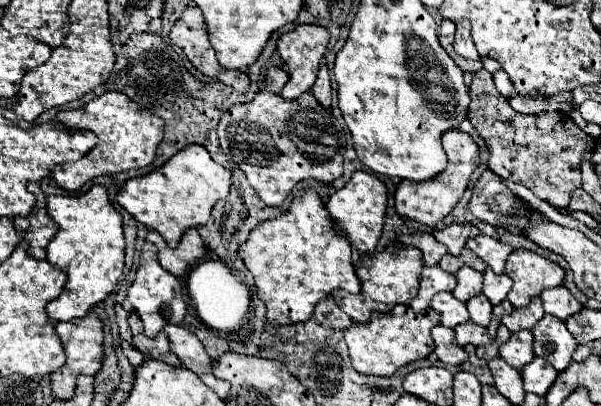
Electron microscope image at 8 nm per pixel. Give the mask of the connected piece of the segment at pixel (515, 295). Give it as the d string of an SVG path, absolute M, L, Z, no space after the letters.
M513 250L505 264L505 274L513 280L507 300L515 308L527 306L529 300L539 296L545 288L561 286L565 278L565 272L559 264L531 250Z

